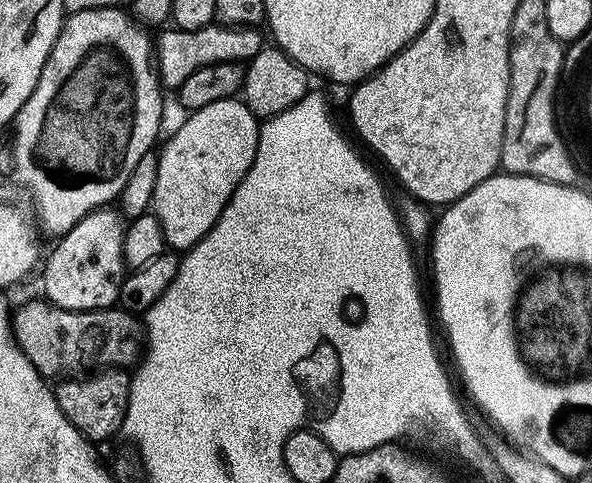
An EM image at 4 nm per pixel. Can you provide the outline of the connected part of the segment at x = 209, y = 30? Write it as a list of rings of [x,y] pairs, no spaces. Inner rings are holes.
[[[212,25],[201,29],[163,29],[158,32],[153,43],[155,66],[159,72],[159,82],[164,88],[178,89],[185,77],[197,73],[197,69],[205,69],[205,65],[218,63],[246,64],[265,46],[262,30],[254,27],[225,27]]]

